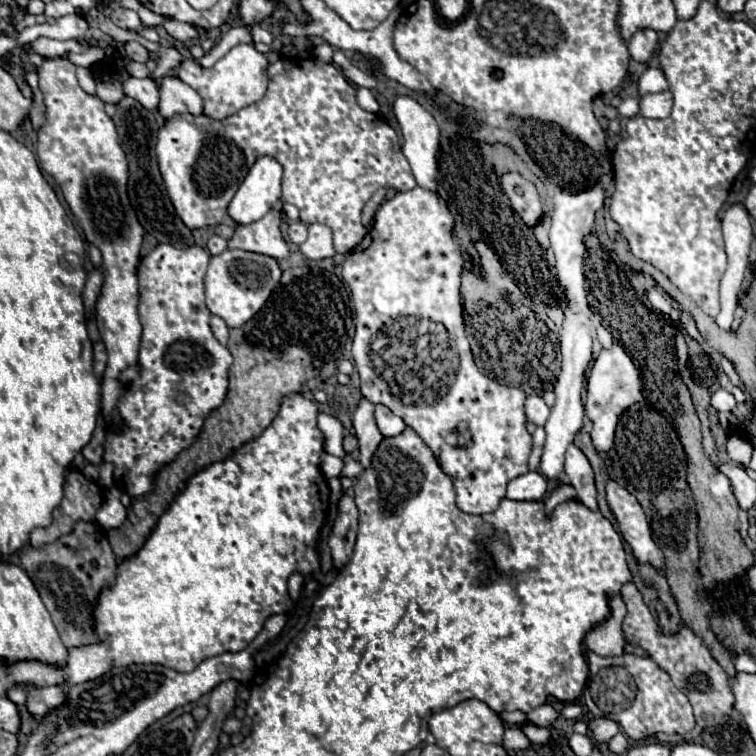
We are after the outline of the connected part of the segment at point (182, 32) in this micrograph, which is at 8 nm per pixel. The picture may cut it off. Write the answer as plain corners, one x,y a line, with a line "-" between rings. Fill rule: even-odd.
166,18
164,20
164,30
174,38
174,40
198,40
200,36
204,36
204,28
198,28
198,26
192,26
192,24
182,24
178,20
170,20

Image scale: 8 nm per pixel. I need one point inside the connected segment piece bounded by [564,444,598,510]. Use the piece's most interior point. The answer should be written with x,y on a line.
577,469

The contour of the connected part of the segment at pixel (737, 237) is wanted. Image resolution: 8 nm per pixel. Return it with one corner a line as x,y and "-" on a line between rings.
732,204
724,216
722,216
722,232
726,242
726,254
728,254
728,270
722,276
720,282
720,302
722,310
716,316
716,324
722,330
728,330
734,318
736,308
736,294
740,290
744,270
748,264
748,252
750,252
750,240
752,240
752,222
750,214
742,204

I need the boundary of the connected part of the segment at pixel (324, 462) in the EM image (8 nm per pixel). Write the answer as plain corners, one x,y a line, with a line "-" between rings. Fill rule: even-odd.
322,452
322,458
320,458
320,470
324,472
326,478
332,478
332,476
338,476
340,470
342,470
342,460
328,454
328,452

